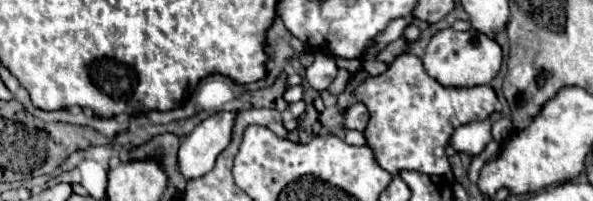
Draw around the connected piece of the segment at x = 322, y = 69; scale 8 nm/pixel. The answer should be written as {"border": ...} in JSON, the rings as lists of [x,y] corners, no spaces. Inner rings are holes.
{"border":[[[318,53],[314,63],[306,67],[306,79],[316,91],[326,89],[334,81],[336,73],[338,73],[338,67],[334,63],[334,55],[330,53]]]}

